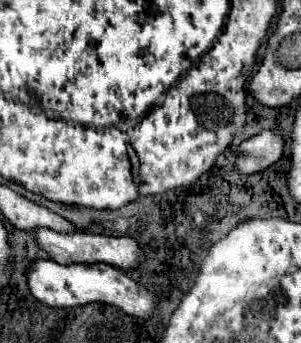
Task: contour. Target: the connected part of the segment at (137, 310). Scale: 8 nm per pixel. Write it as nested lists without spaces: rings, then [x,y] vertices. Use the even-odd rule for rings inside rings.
[[[33,260],[27,270],[27,286],[31,294],[51,308],[73,308],[89,302],[105,302],[121,308],[135,318],[151,318],[157,310],[157,296],[133,282],[125,272],[109,264],[57,264],[55,260]]]

